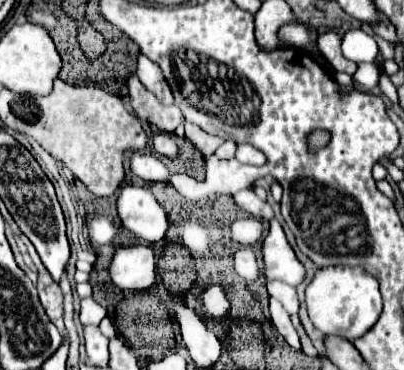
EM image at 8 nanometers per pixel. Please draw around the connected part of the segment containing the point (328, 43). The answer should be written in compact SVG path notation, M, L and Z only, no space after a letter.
M328 30L328 32L324 32L324 34L318 36L318 50L320 50L322 56L332 64L332 68L334 68L336 72L346 72L346 74L352 76L358 66L342 56L340 42L342 42L340 34L338 34L336 30Z

